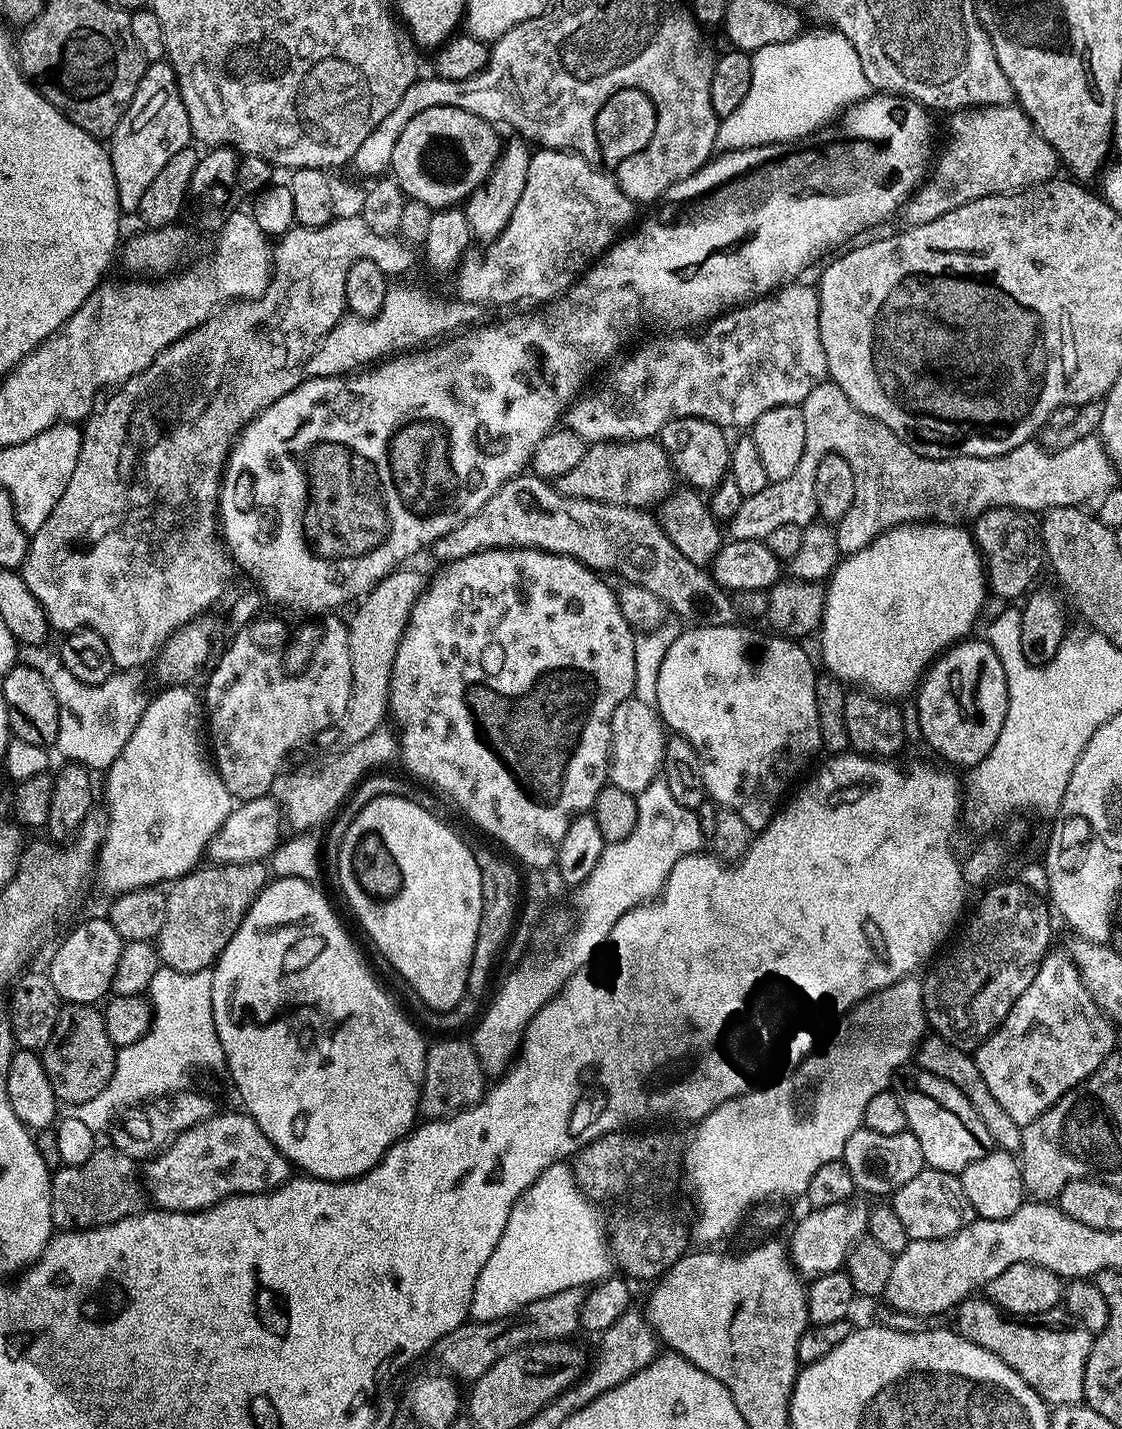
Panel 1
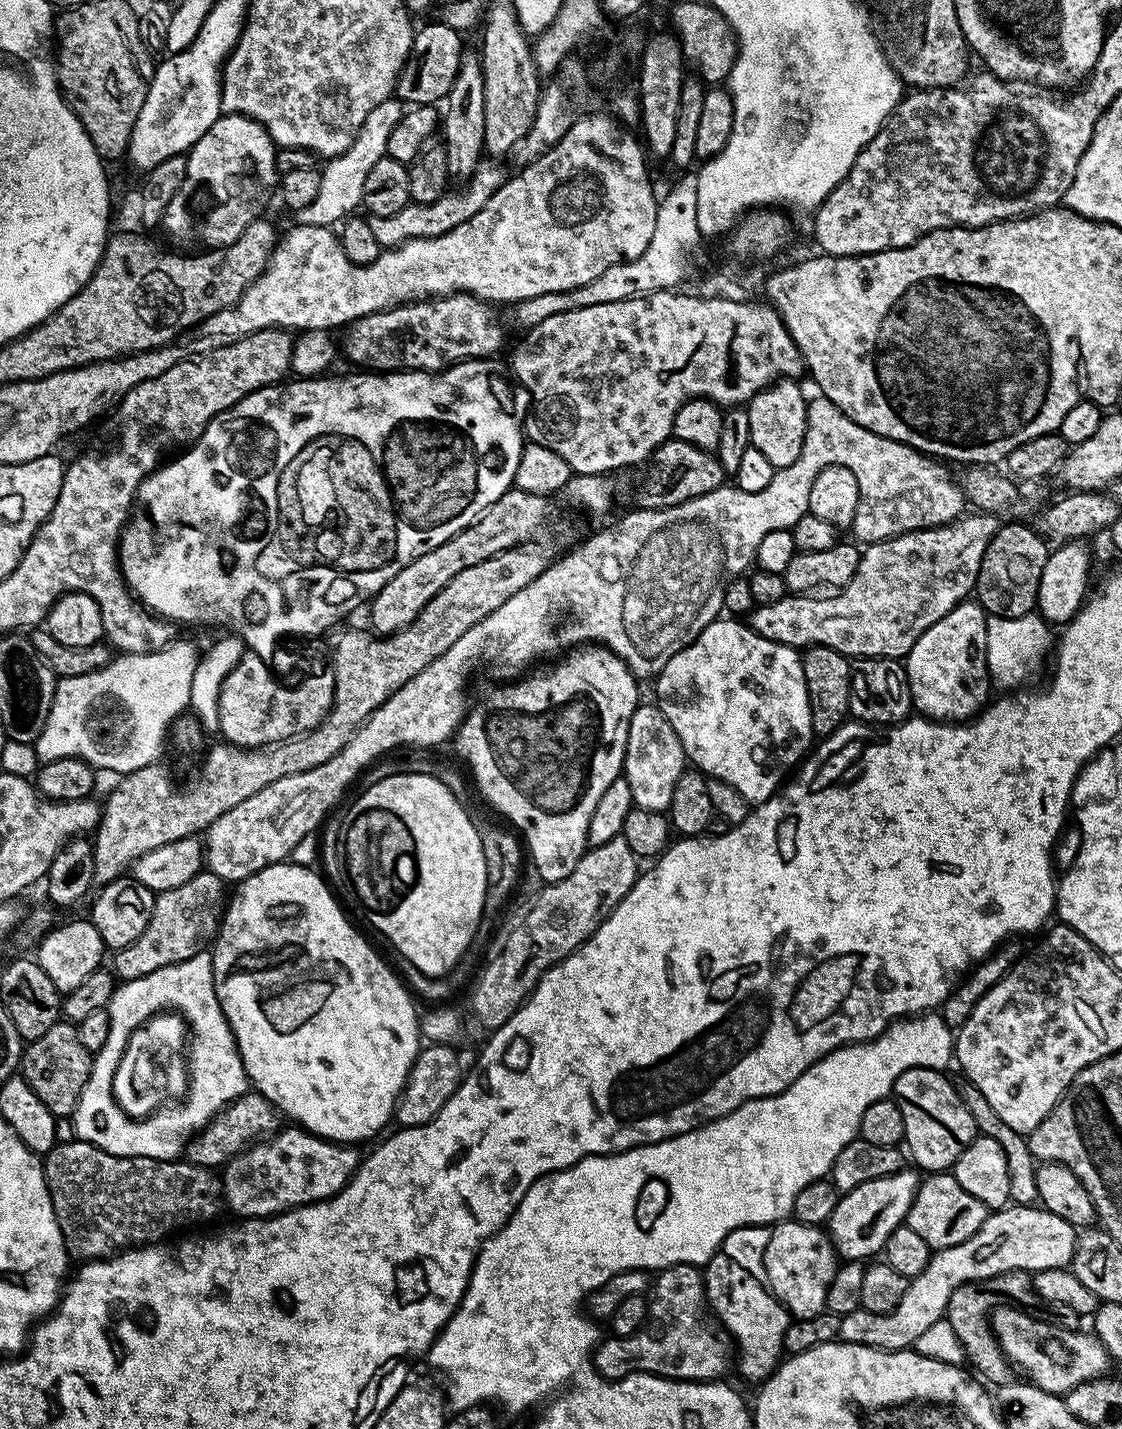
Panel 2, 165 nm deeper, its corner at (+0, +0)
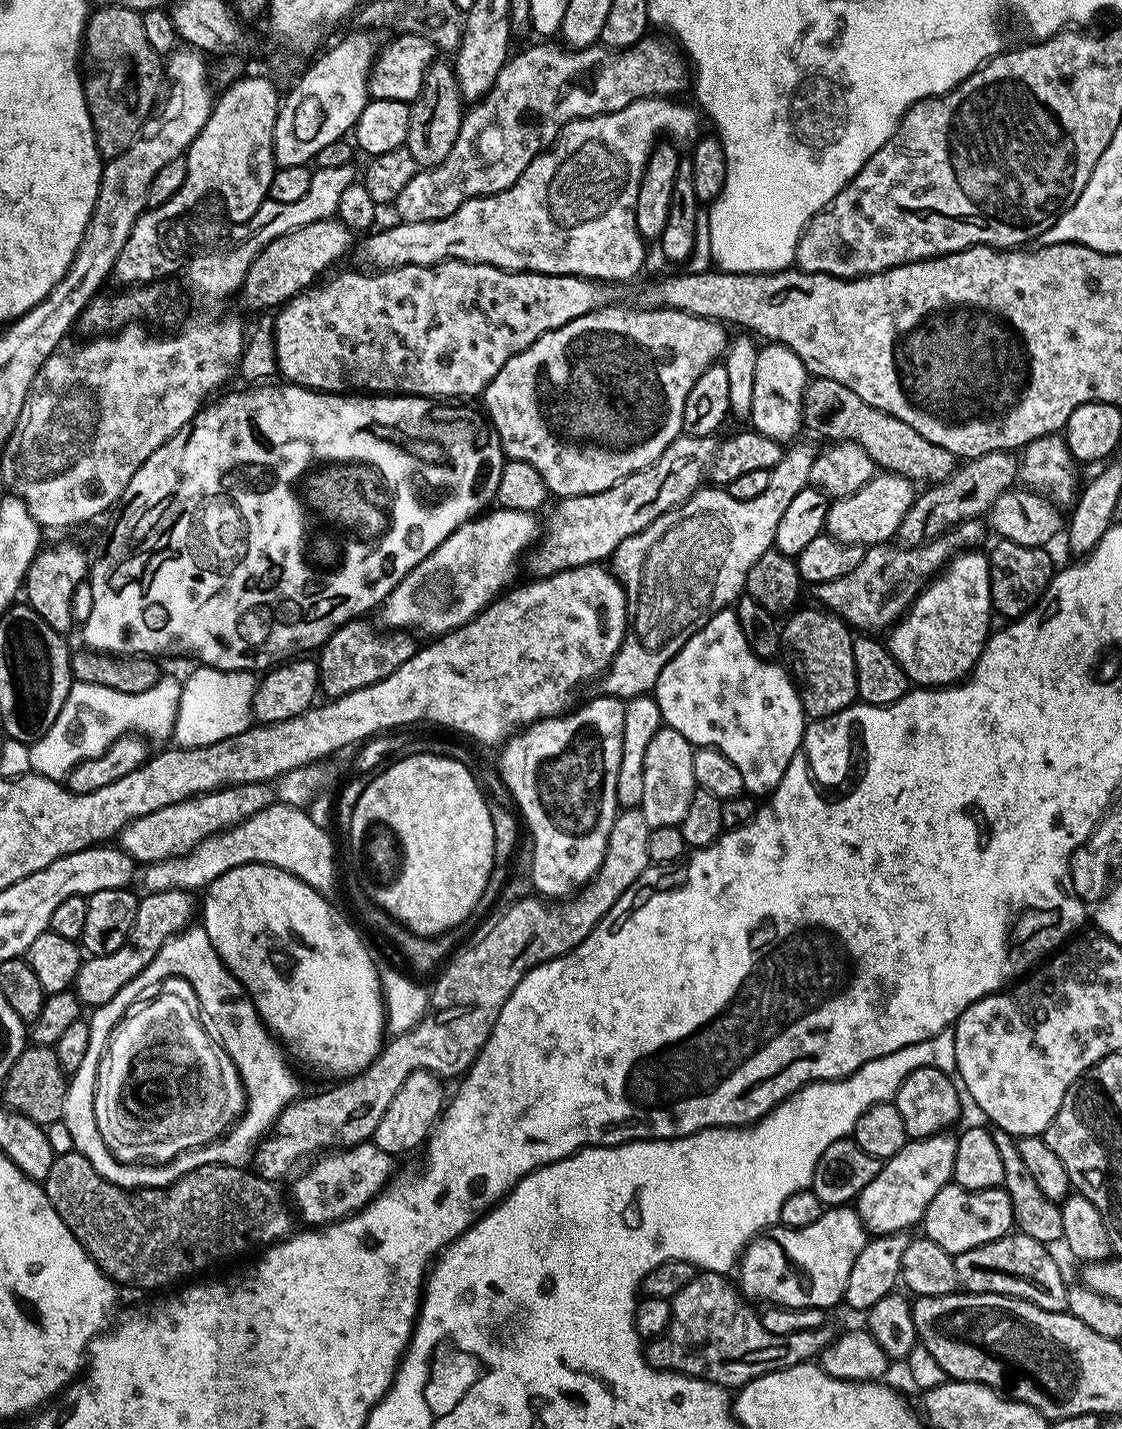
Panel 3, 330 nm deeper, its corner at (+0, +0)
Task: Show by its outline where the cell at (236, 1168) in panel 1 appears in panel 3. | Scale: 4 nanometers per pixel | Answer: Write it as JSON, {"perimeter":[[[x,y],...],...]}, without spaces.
{"perimeter":[[[371,1142],[356,1144],[353,1148],[329,1150],[317,1155],[312,1162],[316,1164],[309,1163],[303,1169],[305,1172],[301,1171],[291,1181],[291,1199],[294,1204],[296,1199],[295,1207],[298,1209],[299,1219],[301,1216],[308,1226],[323,1226],[344,1220],[347,1216],[353,1216],[355,1212],[361,1212],[388,1185],[388,1181],[397,1171],[398,1165],[392,1160],[395,1160],[393,1153],[382,1150]]]}

